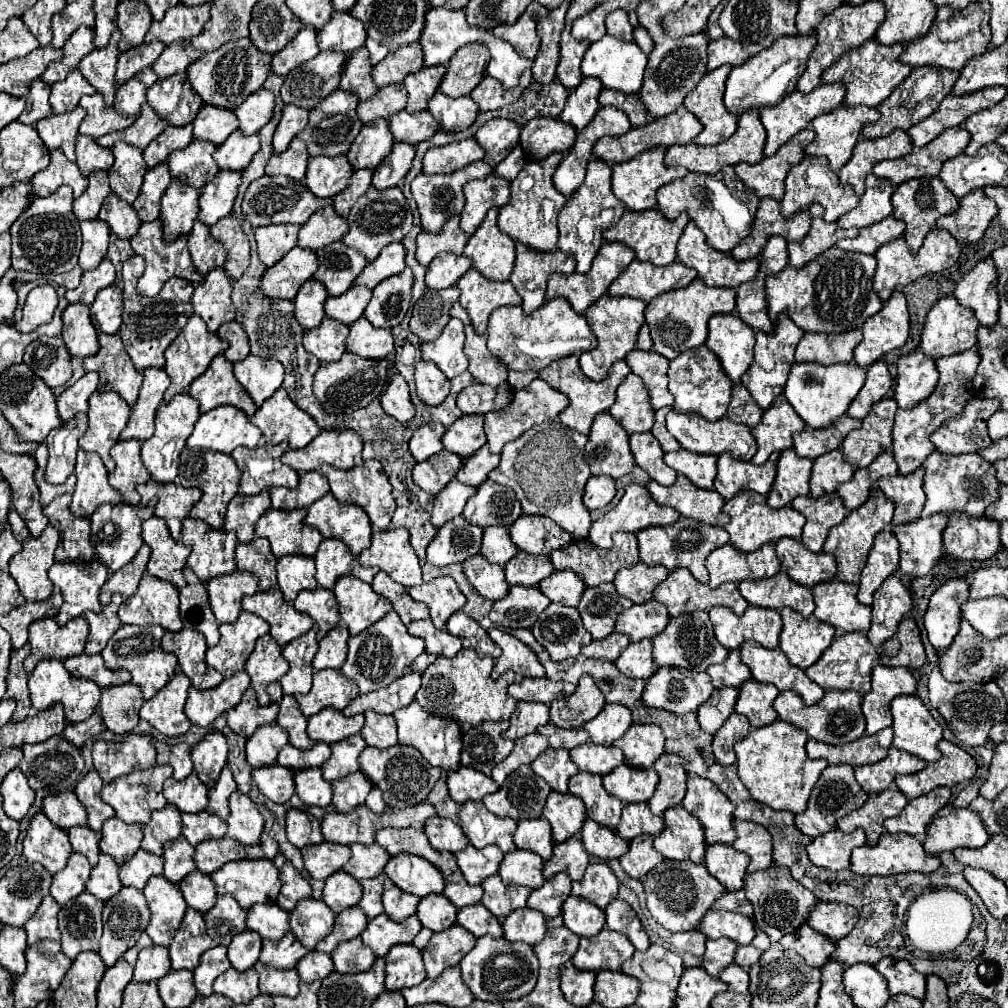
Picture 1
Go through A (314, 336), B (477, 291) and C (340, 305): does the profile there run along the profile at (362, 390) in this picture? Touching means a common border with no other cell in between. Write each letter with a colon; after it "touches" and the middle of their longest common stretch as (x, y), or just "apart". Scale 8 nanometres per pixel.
A: touches (336, 360)
B: apart
C: apart

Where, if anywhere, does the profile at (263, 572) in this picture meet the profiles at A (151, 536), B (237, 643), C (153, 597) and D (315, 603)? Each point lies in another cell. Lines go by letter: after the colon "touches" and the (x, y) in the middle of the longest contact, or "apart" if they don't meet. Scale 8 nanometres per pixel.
A: apart
B: apart
C: apart
D: apart

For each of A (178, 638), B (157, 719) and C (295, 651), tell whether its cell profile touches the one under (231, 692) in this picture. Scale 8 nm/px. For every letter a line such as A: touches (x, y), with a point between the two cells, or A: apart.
A: touches (208, 688)
B: touches (184, 706)
C: apart

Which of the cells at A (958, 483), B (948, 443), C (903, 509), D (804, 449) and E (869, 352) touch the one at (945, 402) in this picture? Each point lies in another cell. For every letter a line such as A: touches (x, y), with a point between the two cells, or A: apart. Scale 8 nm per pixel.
A: touches (926, 458)
B: touches (948, 421)
C: touches (909, 473)
D: apart
E: apart

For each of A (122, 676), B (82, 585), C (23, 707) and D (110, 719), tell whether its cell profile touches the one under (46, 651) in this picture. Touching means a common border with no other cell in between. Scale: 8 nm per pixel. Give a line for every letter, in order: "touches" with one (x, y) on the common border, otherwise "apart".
A: touches (72, 656)
B: touches (68, 622)
C: touches (26, 657)
D: apart

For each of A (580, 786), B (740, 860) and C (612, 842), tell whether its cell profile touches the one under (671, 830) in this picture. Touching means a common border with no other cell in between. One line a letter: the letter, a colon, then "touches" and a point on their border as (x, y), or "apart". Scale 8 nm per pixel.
A: apart
B: touches (705, 853)
C: apart

